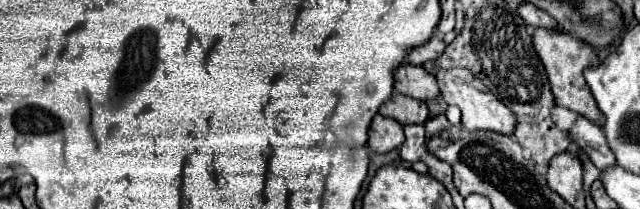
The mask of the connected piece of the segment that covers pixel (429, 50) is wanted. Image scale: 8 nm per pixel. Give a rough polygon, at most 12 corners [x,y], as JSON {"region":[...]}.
{"region":[[433,36],[425,46],[411,50],[407,62],[421,66],[439,58],[445,42]]}

